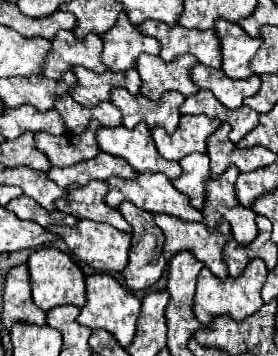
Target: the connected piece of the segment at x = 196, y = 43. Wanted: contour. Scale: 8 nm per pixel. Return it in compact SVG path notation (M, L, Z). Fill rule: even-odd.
M142 23L138 31L160 41L160 59L164 61L172 61L176 55L190 53L206 67L220 67L220 43L212 29L192 31L180 25L168 27L166 23Z

